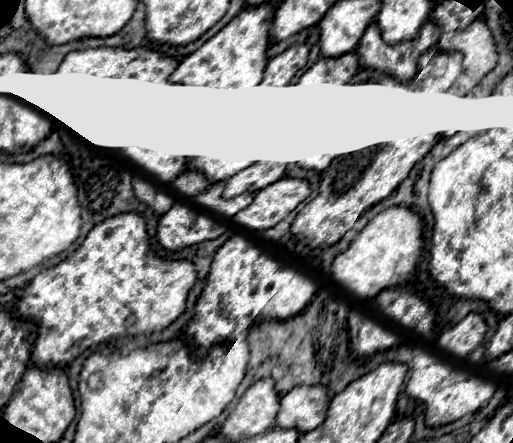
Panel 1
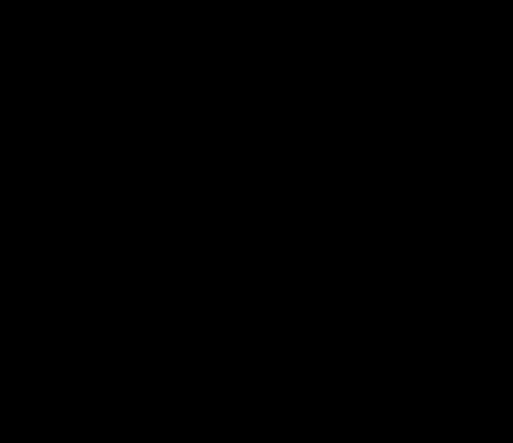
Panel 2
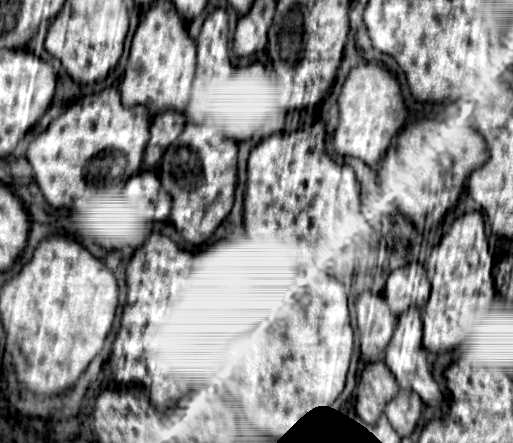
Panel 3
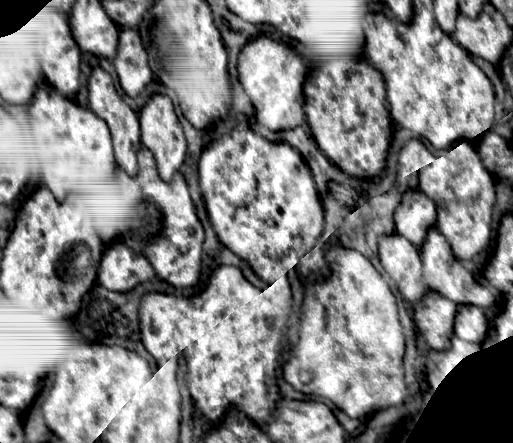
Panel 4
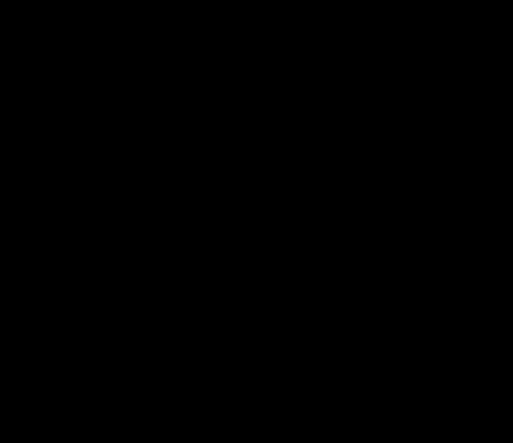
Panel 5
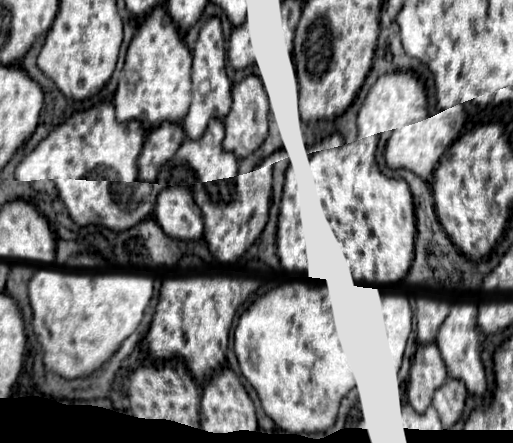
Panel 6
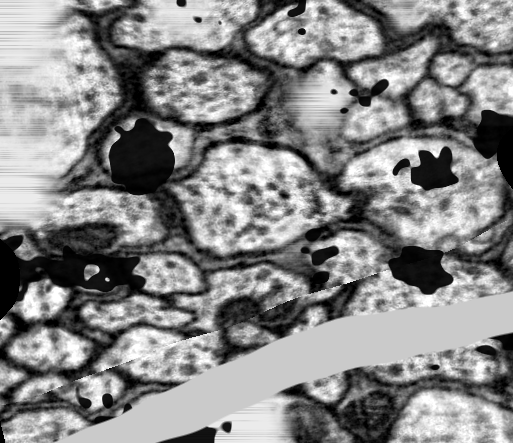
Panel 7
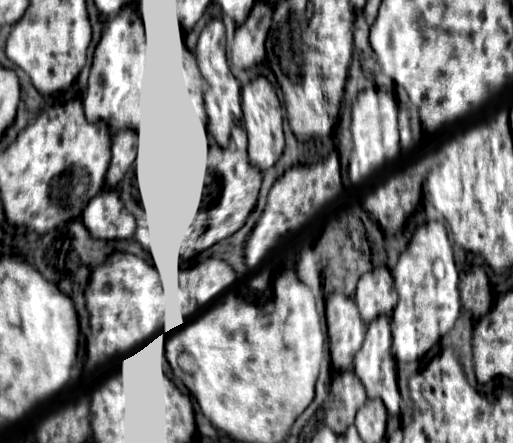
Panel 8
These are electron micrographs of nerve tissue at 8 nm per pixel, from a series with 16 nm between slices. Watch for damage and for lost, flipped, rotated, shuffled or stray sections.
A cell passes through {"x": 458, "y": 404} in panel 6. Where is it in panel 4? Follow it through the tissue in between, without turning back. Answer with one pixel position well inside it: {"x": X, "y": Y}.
{"x": 470, "y": 324}

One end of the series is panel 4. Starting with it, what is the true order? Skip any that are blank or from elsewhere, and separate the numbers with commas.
4, 1, 7, 8, 3, 6

